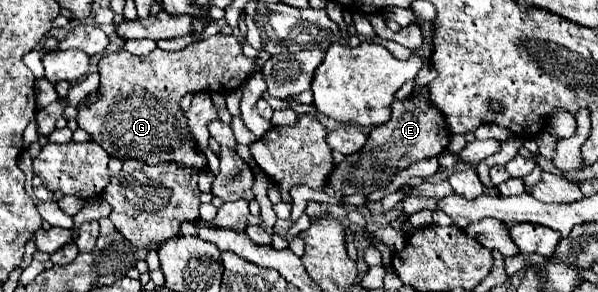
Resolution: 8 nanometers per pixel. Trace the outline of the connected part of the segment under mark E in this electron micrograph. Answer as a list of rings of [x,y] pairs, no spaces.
[[[410,96],[409,99],[395,99],[392,104],[392,114],[389,123],[377,125],[369,133],[369,141],[365,147],[353,155],[347,155],[341,163],[333,163],[333,171],[329,173],[325,191],[331,187],[333,191],[341,191],[343,195],[369,195],[375,189],[389,185],[395,175],[409,165],[437,157],[445,151],[449,141],[449,129],[441,111],[431,100]]]

